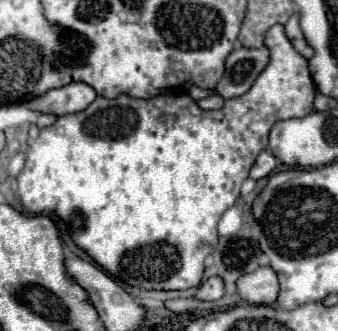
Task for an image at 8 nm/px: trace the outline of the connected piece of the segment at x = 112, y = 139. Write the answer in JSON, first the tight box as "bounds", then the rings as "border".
{"bounds":[17,25,315,291],"border":[[[273,25],[271,31],[267,31],[265,45],[269,49],[267,67],[261,71],[261,75],[255,79],[253,87],[245,95],[225,101],[225,105],[219,111],[199,109],[197,103],[185,93],[183,95],[157,95],[153,99],[135,99],[135,97],[129,97],[129,95],[119,95],[115,99],[97,97],[95,103],[91,103],[85,111],[73,113],[73,115],[63,115],[55,121],[55,125],[41,129],[39,137],[31,143],[29,151],[27,151],[27,163],[25,163],[23,171],[17,175],[17,193],[19,193],[19,199],[25,207],[25,211],[33,213],[33,215],[57,215],[69,227],[69,233],[73,235],[71,239],[79,249],[83,249],[111,277],[115,277],[115,279],[119,279],[119,281],[123,281],[131,287],[165,289],[165,291],[197,287],[201,283],[201,277],[203,277],[203,261],[213,251],[213,247],[217,245],[217,229],[219,239],[221,239],[217,221],[221,219],[225,209],[235,205],[235,201],[239,197],[239,191],[241,191],[241,183],[249,177],[249,169],[251,169],[255,157],[263,149],[267,149],[269,129],[281,119],[305,117],[313,111],[315,85],[313,85],[313,79],[309,75],[307,59],[291,47],[291,41],[287,39],[287,35],[283,35],[283,25]]]}

